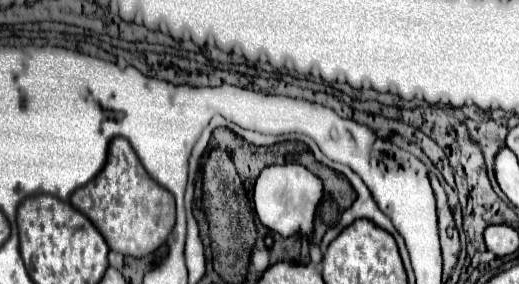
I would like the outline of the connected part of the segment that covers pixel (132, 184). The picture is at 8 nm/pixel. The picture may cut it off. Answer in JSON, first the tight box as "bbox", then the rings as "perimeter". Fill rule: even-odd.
{"bbox":[70,138,176,258],"perimeter":[[[114,138],[110,142],[104,168],[92,182],[70,196],[70,204],[100,230],[110,250],[134,258],[158,250],[166,242],[176,220],[174,196],[148,176],[136,152],[124,138]]]}

